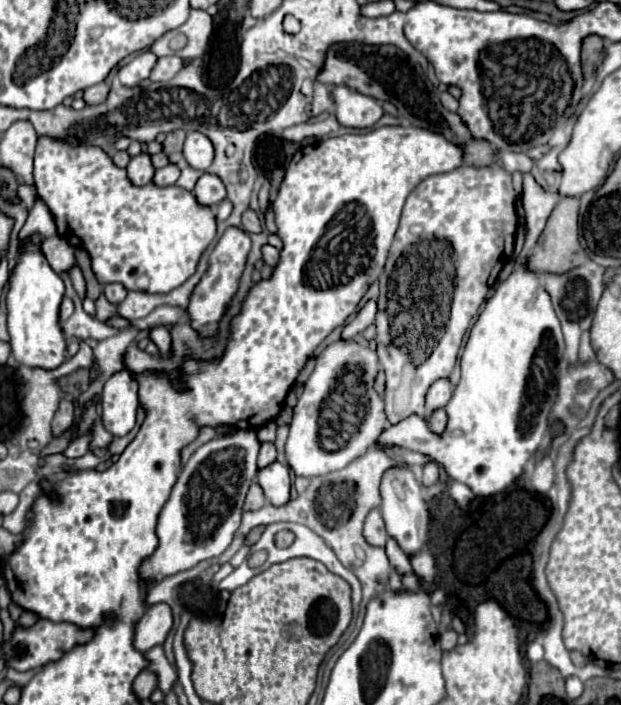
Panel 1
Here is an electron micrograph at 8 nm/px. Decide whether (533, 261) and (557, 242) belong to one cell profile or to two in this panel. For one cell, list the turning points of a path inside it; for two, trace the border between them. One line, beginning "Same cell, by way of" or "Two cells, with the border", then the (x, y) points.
Same cell, by way of (547, 257)

